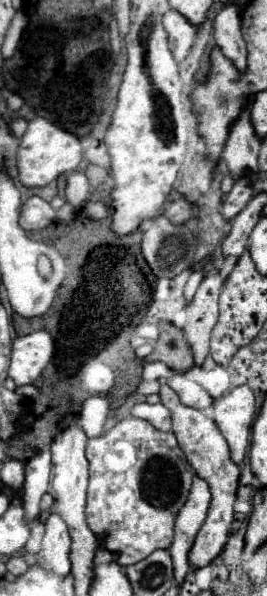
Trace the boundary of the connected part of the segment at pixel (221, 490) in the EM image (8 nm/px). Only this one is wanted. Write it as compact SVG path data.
M168 386L160 388L160 398L162 404L170 410L172 414L172 432L178 440L178 446L182 448L182 452L186 454L186 460L190 460L190 466L194 468L196 476L206 480L210 494L212 494L212 502L210 502L210 510L208 510L208 518L204 522L204 526L200 528L196 542L190 550L190 564L196 568L202 568L206 564L210 564L224 548L226 538L230 534L230 526L234 522L234 500L236 500L236 492L238 492L238 480L240 480L240 468L234 464L234 460L230 458L230 448L226 438L222 436L222 432L218 430L218 426L214 424L212 418L208 418L204 412L188 408L184 404L180 404L176 392Z

